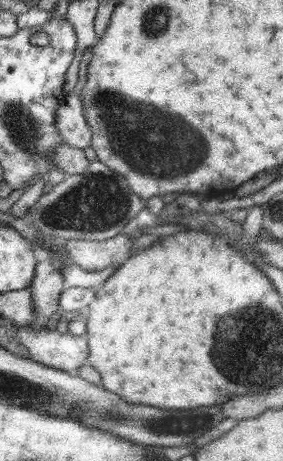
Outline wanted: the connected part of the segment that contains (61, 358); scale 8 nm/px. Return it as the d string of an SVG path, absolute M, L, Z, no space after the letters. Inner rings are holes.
M17 326L17 343L25 349L27 360L35 365L71 372L86 363L88 352L86 334L79 337L45 328L33 332L27 329L27 326Z

